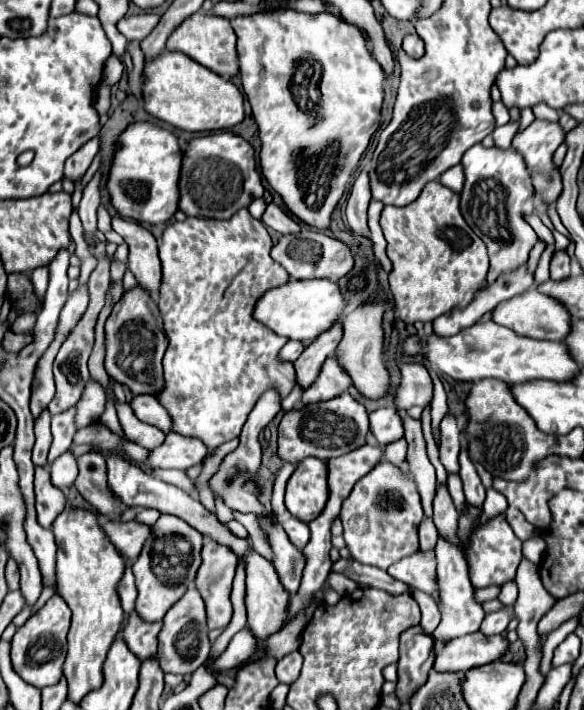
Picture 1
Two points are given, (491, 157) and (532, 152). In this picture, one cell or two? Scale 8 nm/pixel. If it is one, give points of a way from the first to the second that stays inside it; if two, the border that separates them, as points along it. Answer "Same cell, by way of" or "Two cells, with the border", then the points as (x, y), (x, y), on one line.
Two cells, with the border (512, 147), (523, 155), (527, 166), (532, 171), (532, 183), (536, 190), (537, 200)

